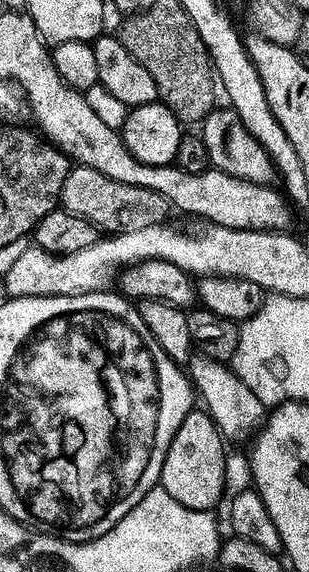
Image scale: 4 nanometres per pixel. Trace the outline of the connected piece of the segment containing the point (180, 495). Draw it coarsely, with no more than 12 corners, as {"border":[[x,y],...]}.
{"border":[[205,410],[178,429],[160,487],[204,512],[224,495],[223,434]]}

